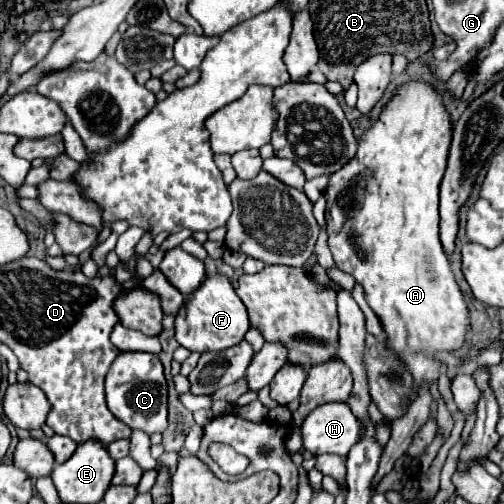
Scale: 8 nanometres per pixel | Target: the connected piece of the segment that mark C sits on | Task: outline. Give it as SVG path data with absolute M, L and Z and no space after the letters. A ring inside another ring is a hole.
M122 352L106 374L106 402L108 410L130 430L142 430L148 436L156 432L164 434L164 430L168 428L168 386L160 358L148 352Z

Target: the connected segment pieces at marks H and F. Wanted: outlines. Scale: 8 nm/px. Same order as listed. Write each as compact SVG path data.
M328 402L312 410L302 424L304 448L312 454L348 456L350 448L360 442L364 424L350 410L348 402Z
M214 274L206 276L204 282L192 294L186 296L184 312L179 311L175 319L174 338L180 346L188 348L190 352L202 354L206 350L226 350L228 346L242 342L248 328L248 314L238 294L234 292L234 286L226 276Z

